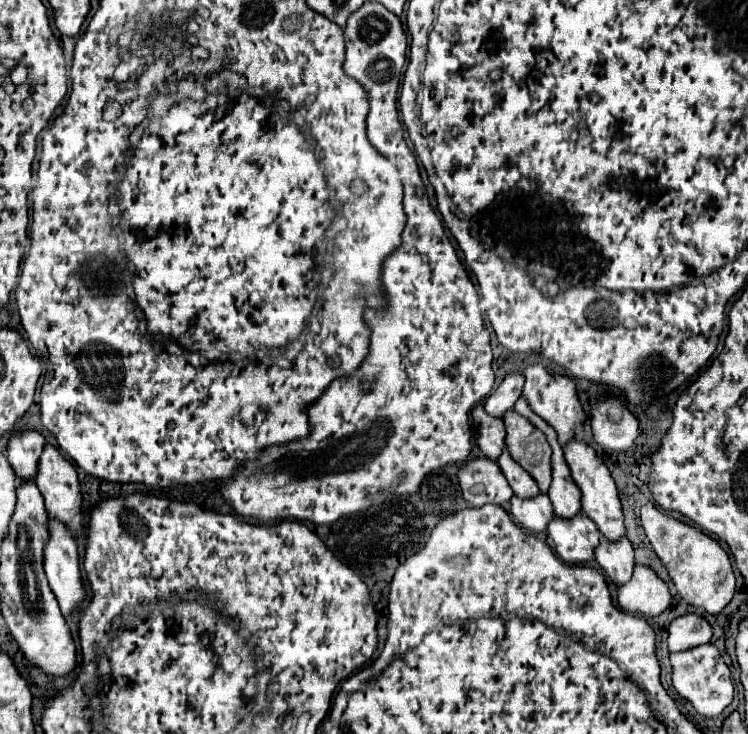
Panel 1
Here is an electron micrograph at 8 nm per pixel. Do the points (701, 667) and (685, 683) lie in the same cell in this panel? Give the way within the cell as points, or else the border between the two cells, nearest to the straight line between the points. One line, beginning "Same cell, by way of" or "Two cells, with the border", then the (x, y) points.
Same cell, by way of (693, 678)

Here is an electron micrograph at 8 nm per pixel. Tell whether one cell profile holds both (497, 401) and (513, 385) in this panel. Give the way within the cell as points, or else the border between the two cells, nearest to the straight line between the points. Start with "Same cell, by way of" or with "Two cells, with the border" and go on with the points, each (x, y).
Same cell, by way of (506, 393)

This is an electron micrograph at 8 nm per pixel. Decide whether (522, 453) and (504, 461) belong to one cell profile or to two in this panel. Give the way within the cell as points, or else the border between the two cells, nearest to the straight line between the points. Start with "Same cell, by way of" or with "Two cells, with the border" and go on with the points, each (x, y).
Two cells, with the border (506, 450), (525, 471), (528, 471), (528, 474), (531, 474), (542, 494)

